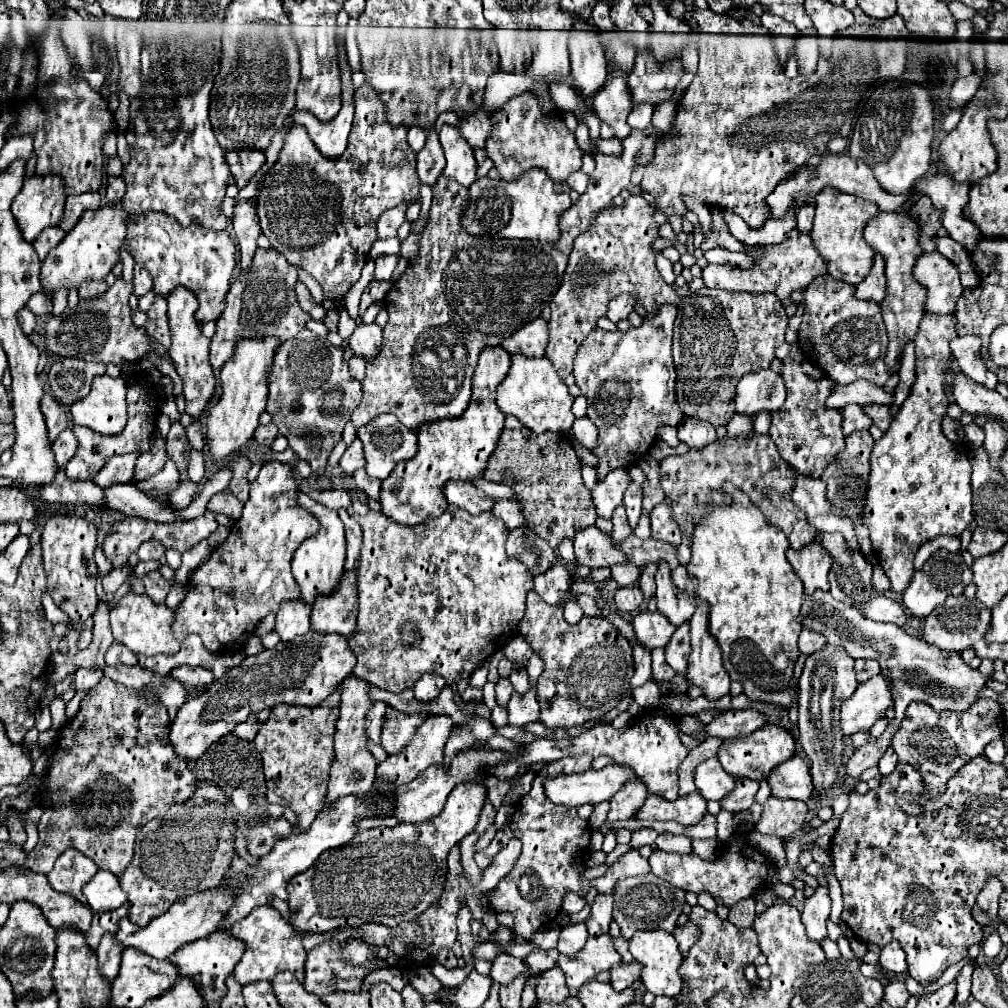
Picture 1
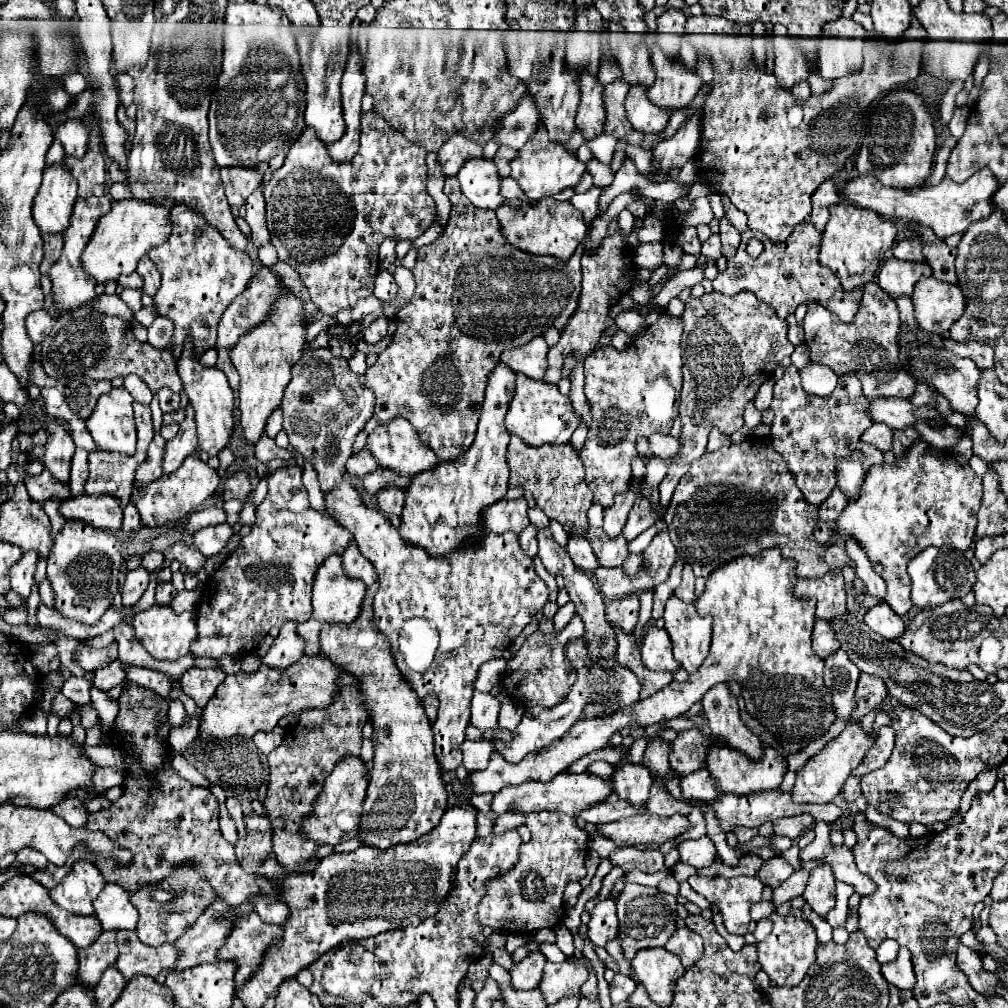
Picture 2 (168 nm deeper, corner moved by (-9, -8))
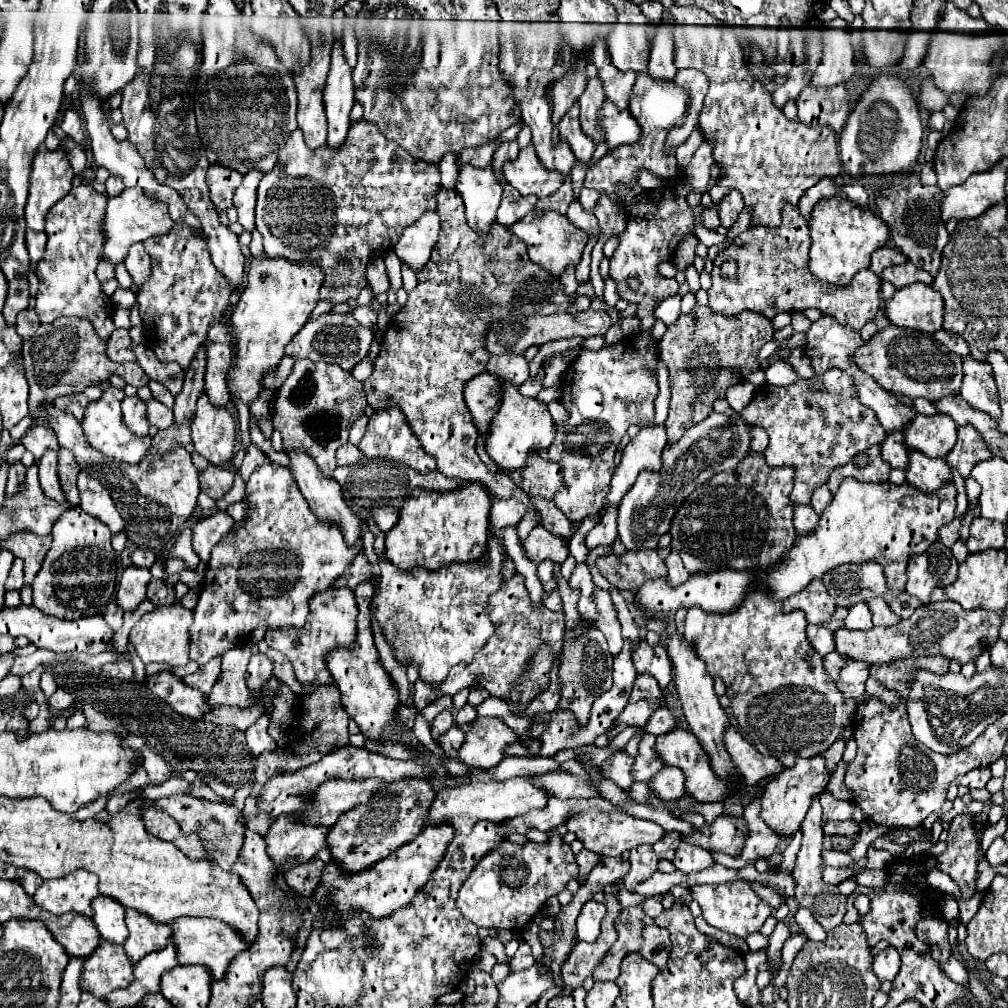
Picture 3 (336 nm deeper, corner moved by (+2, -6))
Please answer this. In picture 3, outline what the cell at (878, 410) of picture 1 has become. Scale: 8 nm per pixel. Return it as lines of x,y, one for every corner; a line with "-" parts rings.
911,450
907,482
925,494
933,494
941,486
953,482
953,476
943,458
929,458
917,450

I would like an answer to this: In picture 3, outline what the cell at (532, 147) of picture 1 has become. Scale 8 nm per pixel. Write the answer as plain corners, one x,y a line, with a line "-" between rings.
533,146
523,148
517,160
507,162
503,166
503,176
521,196
535,194
537,198
545,198
563,184
563,174
541,170
541,162

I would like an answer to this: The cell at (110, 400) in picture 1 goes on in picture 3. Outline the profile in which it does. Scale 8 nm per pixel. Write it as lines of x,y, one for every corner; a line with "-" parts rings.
109,388
107,392
103,392
101,400
91,402
87,406
85,418
83,418
83,430
85,430
85,438
87,442
99,450
101,454
121,460
121,462
129,462
129,464
137,464
141,462
141,458
147,454
149,446
151,446
151,438
149,436
137,436
133,434
127,424
123,422
123,414
121,414
121,400
125,398
123,390
119,388

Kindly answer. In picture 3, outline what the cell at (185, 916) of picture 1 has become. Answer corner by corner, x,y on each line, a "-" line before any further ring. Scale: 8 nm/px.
101,942
101,950
87,958
81,972
81,990
95,998
105,998
117,988
125,988
133,982
133,964
125,958
123,946

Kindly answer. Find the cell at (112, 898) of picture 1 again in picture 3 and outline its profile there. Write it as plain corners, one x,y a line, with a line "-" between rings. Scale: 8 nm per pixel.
99,896
93,900
93,910
95,910
93,922
101,932
101,938
111,944
123,944
129,936
125,926
125,908
117,906
113,898

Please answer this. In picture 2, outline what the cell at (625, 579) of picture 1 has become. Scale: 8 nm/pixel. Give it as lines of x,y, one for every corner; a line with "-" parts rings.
630,554
628,556
628,560
624,562
624,574
628,576
628,578
634,578
636,576
636,572
640,572
640,568
642,568
642,556
636,556
636,554

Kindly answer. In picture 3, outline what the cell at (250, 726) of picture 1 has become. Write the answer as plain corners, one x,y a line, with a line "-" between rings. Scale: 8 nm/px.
261,716
247,732
247,746
253,750
253,754
263,754
263,752
273,752
277,750
275,740
267,734
267,726
269,726
269,718

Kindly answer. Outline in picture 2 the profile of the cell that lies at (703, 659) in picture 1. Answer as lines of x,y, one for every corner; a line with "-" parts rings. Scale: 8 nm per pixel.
726,682
712,686
704,694
702,704
710,730
716,732
716,736
722,736
728,746
748,754
750,758
760,758
762,742
742,724
736,696
730,692

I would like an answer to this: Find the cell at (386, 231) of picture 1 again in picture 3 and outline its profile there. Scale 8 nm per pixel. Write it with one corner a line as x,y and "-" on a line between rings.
373,258
367,266
367,282
371,284
373,288
373,294
381,294
381,292
387,292
387,286
389,286
389,278
387,278
387,272
385,272
385,266
383,266
383,258

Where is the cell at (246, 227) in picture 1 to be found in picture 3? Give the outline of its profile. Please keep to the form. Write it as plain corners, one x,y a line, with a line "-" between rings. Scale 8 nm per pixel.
249,170
243,176
243,182
235,190
235,198
233,198
233,204
239,214
239,224
249,232
255,228
255,194
261,178
263,178
261,170

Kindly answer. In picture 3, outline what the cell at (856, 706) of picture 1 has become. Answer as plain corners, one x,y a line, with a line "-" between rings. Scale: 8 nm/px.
815,756
815,758
797,758
797,764
795,768
785,768
777,778
771,780
771,784
765,788
763,796
761,796
761,818
763,822
779,836
787,838
787,836
793,836
809,806
811,806
811,798
821,794
827,786
827,770
825,770
825,760
823,756

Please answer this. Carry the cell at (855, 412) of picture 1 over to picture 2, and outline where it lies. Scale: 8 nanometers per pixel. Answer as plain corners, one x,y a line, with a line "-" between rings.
874,422
860,438
862,442
866,444
872,444
874,448
880,448
882,452
890,450
892,446
892,428
888,428
886,424
880,424
880,422

